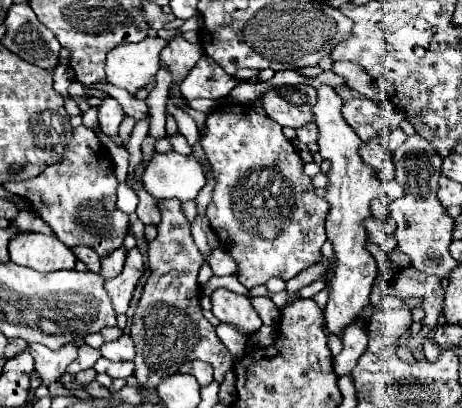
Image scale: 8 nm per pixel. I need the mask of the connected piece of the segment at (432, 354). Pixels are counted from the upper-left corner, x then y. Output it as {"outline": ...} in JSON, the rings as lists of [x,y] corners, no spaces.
{"outline":[[[426,338],[426,342],[422,344],[422,350],[424,350],[426,360],[428,360],[428,362],[434,362],[434,360],[438,358],[438,354],[440,354],[442,348],[438,348],[438,344],[436,344],[432,338]]]}

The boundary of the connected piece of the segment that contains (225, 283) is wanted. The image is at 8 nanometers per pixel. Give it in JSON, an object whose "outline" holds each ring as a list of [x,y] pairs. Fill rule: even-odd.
{"outline":[[[233,274],[226,276],[213,275],[212,278],[201,287],[201,291],[203,295],[210,296],[215,289],[222,287],[239,294],[248,295],[248,289],[238,281],[237,275]]]}

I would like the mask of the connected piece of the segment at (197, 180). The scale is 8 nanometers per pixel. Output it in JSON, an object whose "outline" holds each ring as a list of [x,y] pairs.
{"outline":[[[172,150],[166,154],[154,154],[142,174],[142,182],[146,192],[158,200],[176,198],[186,202],[198,196],[206,184],[206,176],[202,172],[202,164],[192,154],[184,156]]]}

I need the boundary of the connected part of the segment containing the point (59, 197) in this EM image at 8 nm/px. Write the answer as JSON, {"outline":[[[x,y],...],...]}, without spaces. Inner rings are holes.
{"outline":[[[86,126],[74,128],[72,140],[66,144],[64,156],[58,164],[50,164],[32,180],[4,182],[2,186],[8,192],[26,198],[34,212],[54,228],[56,238],[68,248],[84,244],[94,248],[100,256],[108,256],[122,246],[122,240],[128,234],[130,218],[116,208],[118,180],[114,176],[112,158],[100,138]]]}

